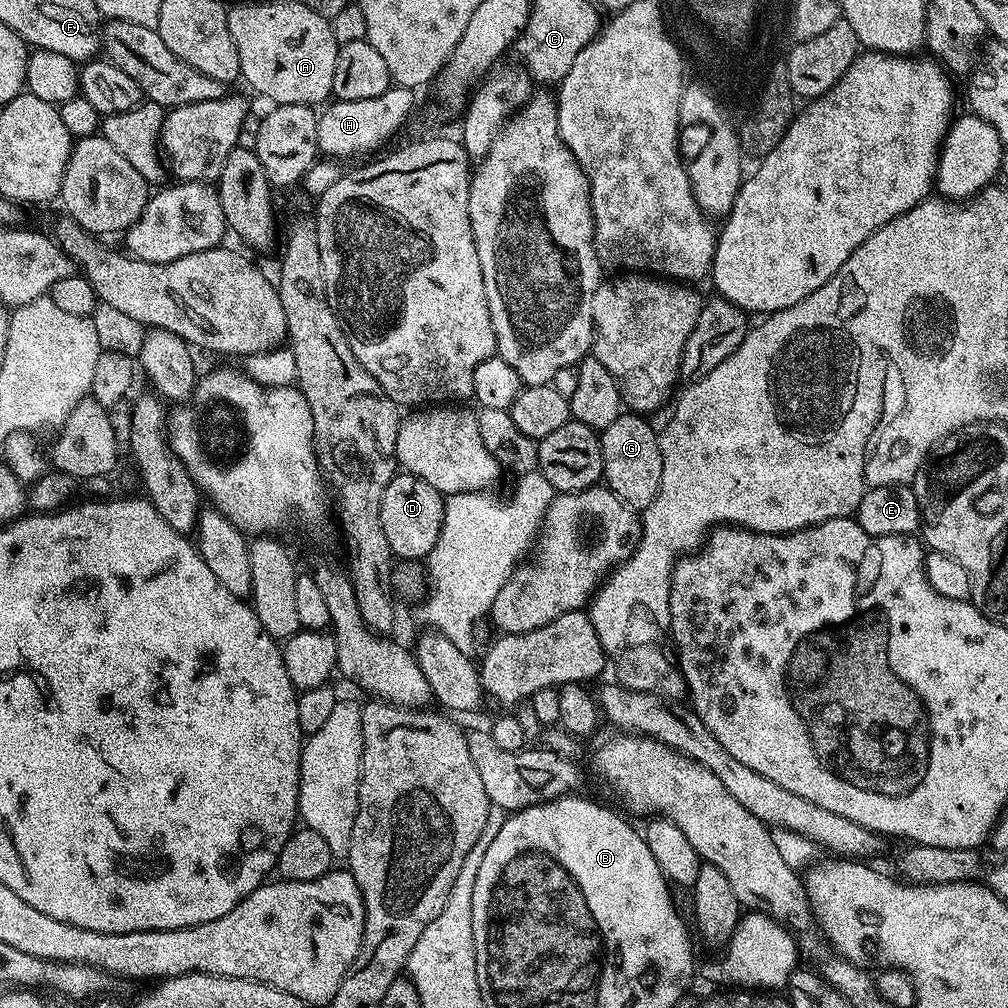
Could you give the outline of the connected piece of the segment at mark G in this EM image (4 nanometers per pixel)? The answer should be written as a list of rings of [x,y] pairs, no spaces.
[[[628,410],[614,418],[614,422],[610,422],[610,426],[599,433],[606,486],[611,492],[618,494],[622,502],[637,510],[647,508],[648,503],[658,494],[664,465],[657,429],[652,429],[644,420],[647,419],[643,415]]]

